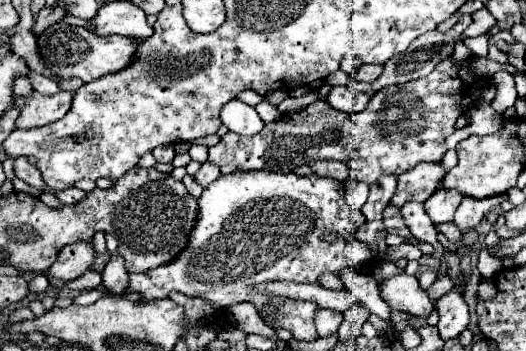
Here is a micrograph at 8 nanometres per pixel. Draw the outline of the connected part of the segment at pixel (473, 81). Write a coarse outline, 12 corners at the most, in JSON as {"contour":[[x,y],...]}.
{"contour":[[453,57],[349,115],[327,101],[209,147],[221,173],[441,161],[487,79]]}

